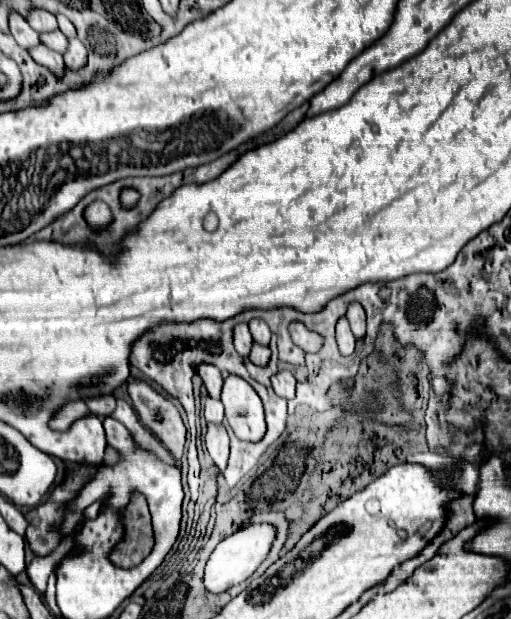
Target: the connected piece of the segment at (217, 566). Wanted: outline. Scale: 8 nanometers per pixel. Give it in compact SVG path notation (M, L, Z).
M254 524L248 528L242 528L234 532L232 536L224 538L214 552L210 554L206 568L204 568L204 590L210 594L220 594L226 592L228 588L244 582L246 578L252 576L252 572L258 568L258 564L266 558L270 544L274 540L274 528L270 524Z

